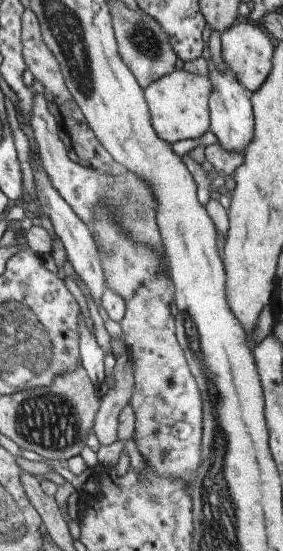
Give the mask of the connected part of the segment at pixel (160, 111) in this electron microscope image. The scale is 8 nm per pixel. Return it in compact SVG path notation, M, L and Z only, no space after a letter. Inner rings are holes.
M187 68L175 70L159 78L143 89L149 114L157 136L166 143L174 144L188 138L199 138L210 130L209 96L211 96L209 76L200 76Z

